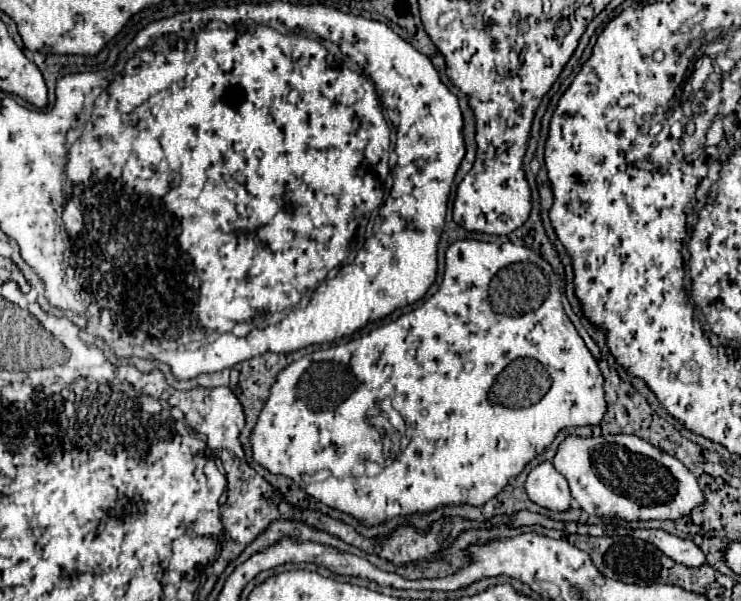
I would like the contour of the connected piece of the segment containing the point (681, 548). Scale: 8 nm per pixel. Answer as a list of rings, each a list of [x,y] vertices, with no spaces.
[[[635,529],[633,531],[639,539],[653,543],[659,551],[663,551],[673,561],[687,565],[687,567],[701,567],[705,563],[705,553],[687,539],[681,539],[677,535],[671,535],[663,529]]]

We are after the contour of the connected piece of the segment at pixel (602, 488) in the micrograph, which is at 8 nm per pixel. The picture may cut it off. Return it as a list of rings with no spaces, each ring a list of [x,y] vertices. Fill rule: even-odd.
[[[569,435],[553,457],[555,469],[567,479],[571,497],[587,513],[637,519],[679,519],[705,501],[693,473],[673,455],[663,453],[637,435]]]

